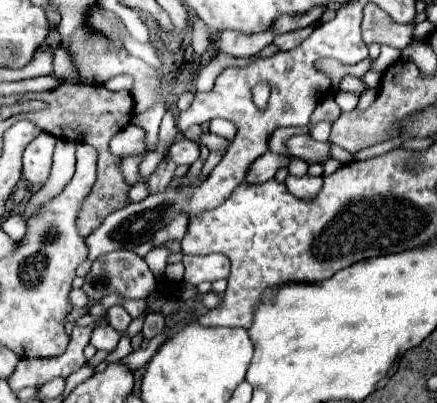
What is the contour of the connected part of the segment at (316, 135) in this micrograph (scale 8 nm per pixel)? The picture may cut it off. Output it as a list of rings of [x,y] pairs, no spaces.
[[[323,121],[315,124],[309,134],[317,141],[327,142],[330,136],[330,132],[331,123]]]

